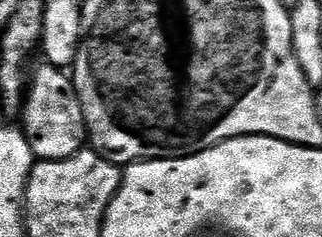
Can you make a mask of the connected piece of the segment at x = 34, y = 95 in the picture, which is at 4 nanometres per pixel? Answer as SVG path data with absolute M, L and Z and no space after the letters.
M49 64L35 65L28 86L26 104L20 115L20 129L32 148L35 159L43 162L64 160L87 145L86 121L74 79L65 69Z

